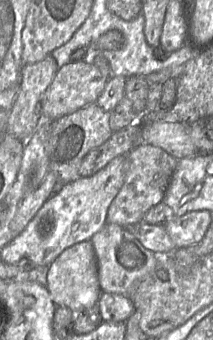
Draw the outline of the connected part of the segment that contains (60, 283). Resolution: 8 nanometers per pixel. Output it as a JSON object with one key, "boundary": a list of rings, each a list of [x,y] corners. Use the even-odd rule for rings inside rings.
{"boundary":[[[90,240],[66,248],[47,268],[46,288],[56,306],[65,306],[74,313],[97,304],[102,293],[94,247]]]}

